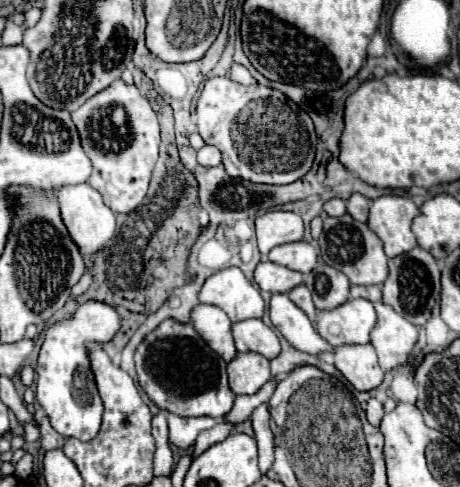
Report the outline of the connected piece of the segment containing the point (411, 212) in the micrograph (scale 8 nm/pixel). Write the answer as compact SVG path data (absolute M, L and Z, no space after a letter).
M380 196L370 206L368 226L384 242L388 258L410 252L416 246L416 236L410 230L412 220L420 214L420 208L406 196Z

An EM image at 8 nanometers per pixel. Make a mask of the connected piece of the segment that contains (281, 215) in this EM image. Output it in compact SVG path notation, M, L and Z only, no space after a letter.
M272 210L256 218L258 248L266 256L272 248L288 242L298 242L304 236L304 222L294 212Z

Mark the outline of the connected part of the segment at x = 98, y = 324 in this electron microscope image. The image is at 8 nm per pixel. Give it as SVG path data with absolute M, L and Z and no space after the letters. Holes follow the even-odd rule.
M88 300L70 316L46 330L40 356L38 356L38 382L36 382L36 398L44 412L48 414L52 426L62 436L72 436L78 440L92 440L98 434L102 422L102 400L96 390L96 382L90 378L90 360L88 360L88 344L92 342L110 342L120 330L122 318L114 306L98 300ZM84 372L84 378L78 374Z

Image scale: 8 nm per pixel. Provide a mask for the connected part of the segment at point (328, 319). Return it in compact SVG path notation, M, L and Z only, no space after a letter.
M350 298L346 304L334 308L334 312L320 312L316 328L336 348L336 346L344 346L344 344L368 344L370 342L370 332L374 330L376 322L378 322L376 320L376 310L374 310L374 304L370 300Z

